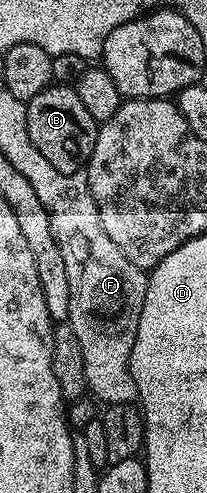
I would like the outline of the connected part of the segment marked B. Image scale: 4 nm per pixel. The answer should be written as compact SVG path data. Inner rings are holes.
M46 91L35 95L26 104L27 135L31 135L31 143L35 143L35 147L39 147L39 155L43 155L43 159L47 159L47 163L51 163L51 167L55 167L55 171L80 173L88 166L91 151L95 151L95 139L97 138L99 123L95 119L91 119L91 114L87 112L87 107L83 107L83 102L79 100L76 91L69 91L69 93L53 92Z

